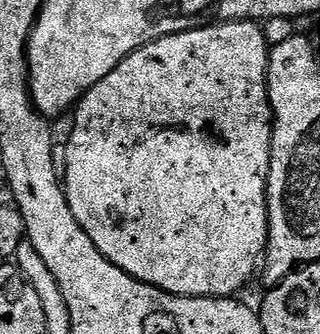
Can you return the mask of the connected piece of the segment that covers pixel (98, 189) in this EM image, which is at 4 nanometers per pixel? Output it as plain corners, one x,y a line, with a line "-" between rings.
217,22
211,26
201,26
198,30
187,30
181,34
171,34
165,38
159,38
157,42
152,42
149,46
136,50
129,58
122,60
122,64
118,64
118,68
114,68
114,72
110,72
110,76
106,76
106,80
94,84
94,88
90,88
75,107
76,123
72,126
72,139
68,142
68,159
65,162
63,159
62,162
62,181
70,204
70,212
74,212
74,220
78,220
78,224
82,224
82,228
86,232
86,236
90,236
94,248
98,248
98,252
106,260
110,260
110,264
122,268
122,272
126,272
131,278
137,278
139,282
156,286
168,294
177,294
183,298
231,298
239,295
239,290
255,274
257,277
258,271
261,269
264,250
268,246
268,173
272,159
272,105
268,99
270,41
268,42
267,36
259,30
260,28
255,22

